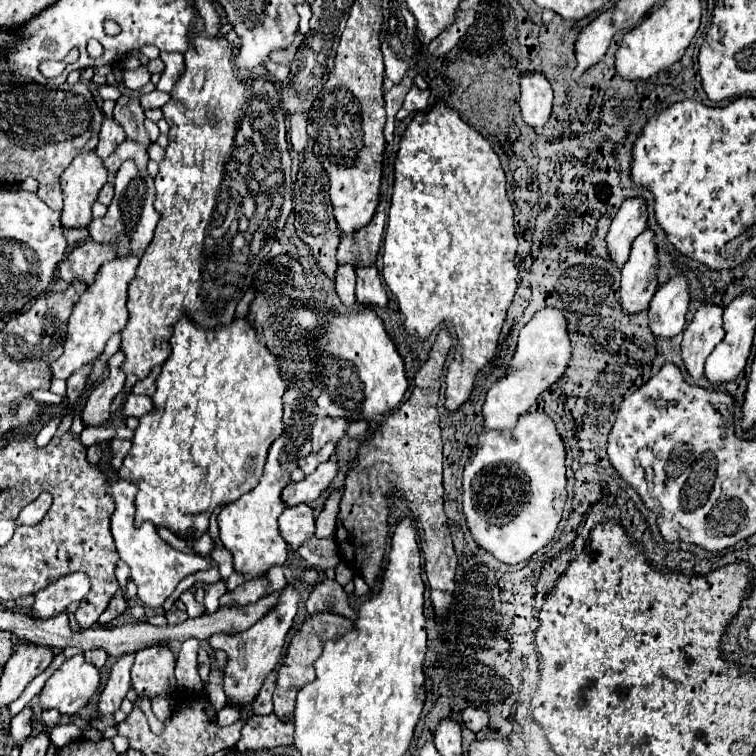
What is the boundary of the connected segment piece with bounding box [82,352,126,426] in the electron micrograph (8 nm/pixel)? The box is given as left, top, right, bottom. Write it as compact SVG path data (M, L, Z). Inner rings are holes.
M116 352L108 362L108 378L94 386L86 400L86 408L82 412L82 420L88 426L102 426L110 418L110 402L112 398L122 390L124 378L122 372L118 372L118 364L122 364L122 352Z

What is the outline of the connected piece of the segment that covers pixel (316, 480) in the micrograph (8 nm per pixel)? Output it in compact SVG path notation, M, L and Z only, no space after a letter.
M326 462L318 466L318 472L306 476L302 482L290 482L286 486L286 490L282 492L282 498L286 500L288 506L296 506L296 504L310 504L312 500L316 500L326 488L330 488L330 484L334 482L334 478L338 476L338 462Z

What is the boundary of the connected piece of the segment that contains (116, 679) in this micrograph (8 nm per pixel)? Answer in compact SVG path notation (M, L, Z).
M124 654L124 656L114 664L106 686L104 686L104 690L100 692L98 710L100 710L102 714L112 716L112 714L120 708L122 700L126 698L128 690L132 688L132 682L130 682L132 664L134 664L134 654Z

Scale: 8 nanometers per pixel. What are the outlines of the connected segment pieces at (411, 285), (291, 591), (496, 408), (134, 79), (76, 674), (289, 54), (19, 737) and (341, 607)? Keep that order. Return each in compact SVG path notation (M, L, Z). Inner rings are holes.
M436 104L408 124L394 162L394 192L384 236L382 276L400 304L410 336L426 340L450 320L456 332L456 354L448 366L446 410L456 412L472 394L474 378L496 354L506 310L516 294L516 230L514 208L506 194L506 178L490 142L468 126L456 110Z
M286 586L282 590L278 608L274 608L274 612L270 612L270 616L264 616L262 620L258 620L258 624L254 624L254 628L248 628L246 632L240 632L238 636L212 636L210 638L210 646L224 650L228 656L228 666L226 666L226 674L224 674L224 692L232 706L244 708L244 706L252 704L254 698L258 696L266 676L276 668L282 646L284 646L286 632L290 630L292 620L296 616L298 598L300 598L298 590L294 586Z
M546 306L534 314L534 318L520 330L516 354L508 364L506 374L492 384L486 394L482 408L486 430L512 430L518 422L518 416L526 412L536 398L548 390L568 368L572 358L572 346L568 338L568 320L560 308Z
M140 66L136 70L126 70L124 72L124 86L130 88L130 90L140 90L148 82L150 82L150 72L144 66Z
M78 654L68 658L44 684L40 692L42 710L56 708L60 714L78 714L90 698L100 690L100 672L92 664L84 662Z
M298 30L296 33L296 36L295 36L295 40L292 43L292 46L290 46L290 48L272 52L272 54L270 54L270 56L269 56L269 58L272 61L275 61L277 64L284 64L284 65L290 66L294 60L294 57L296 55L296 52L297 52L300 44L302 43L302 40L304 40L304 36L302 37L302 34Z
M26 706L18 716L12 718L12 722L10 722L10 734L12 734L12 738L14 738L18 744L22 744L22 742L30 736L30 732L32 732L30 720L32 720L32 710L30 710L30 706Z
M322 580L320 584L314 586L306 600L306 608L310 614L338 614L350 620L356 620L350 604L348 604L348 594L336 580Z

